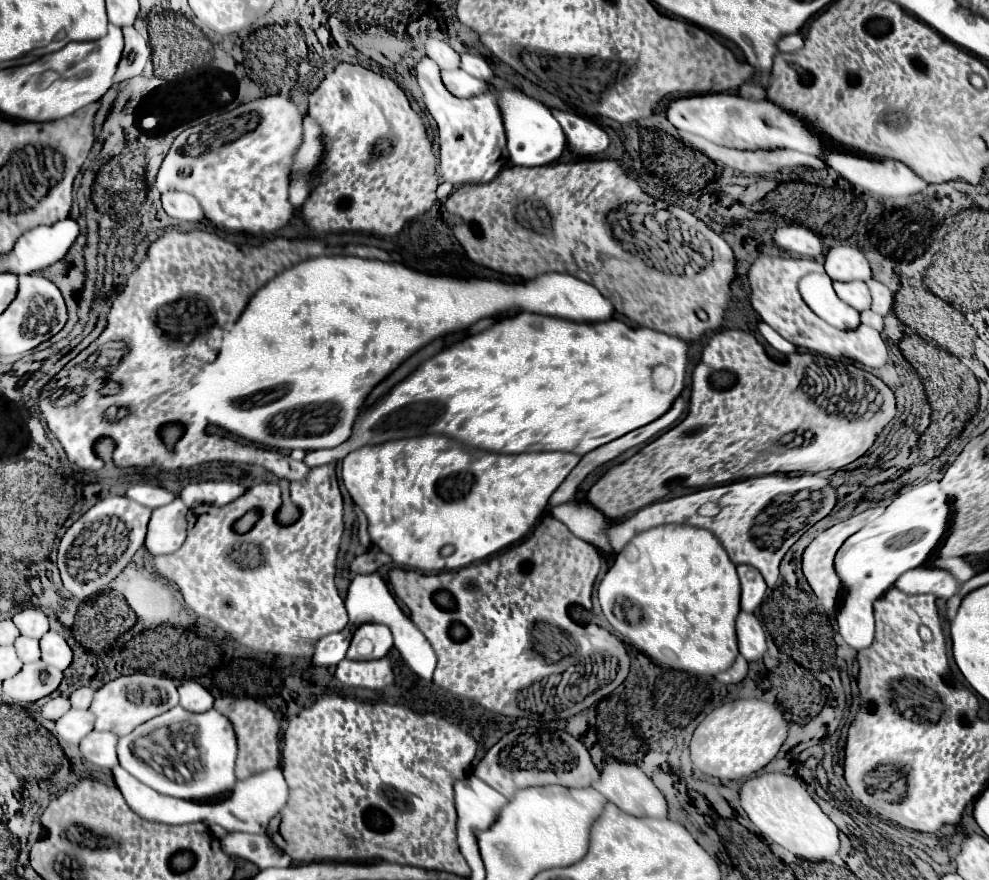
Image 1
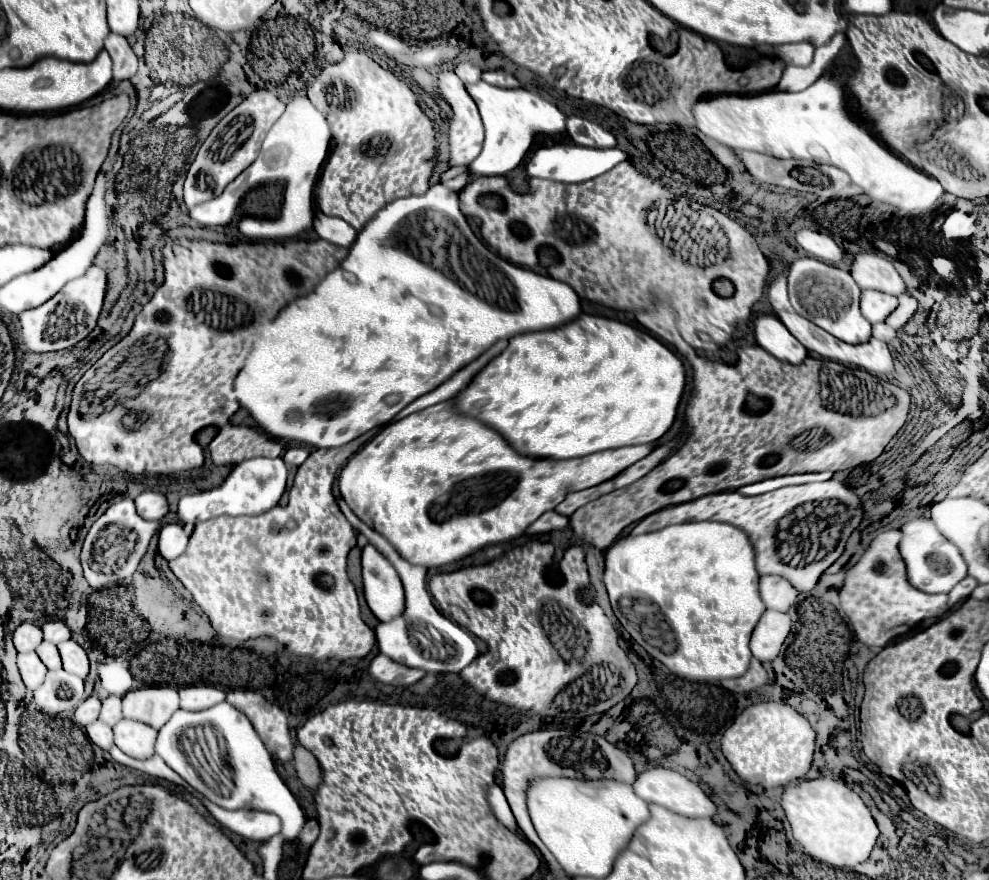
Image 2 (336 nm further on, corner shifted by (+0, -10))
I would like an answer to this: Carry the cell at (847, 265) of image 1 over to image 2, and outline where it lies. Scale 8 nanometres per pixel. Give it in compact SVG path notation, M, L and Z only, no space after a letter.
M859 253L851 265L851 275L861 289L875 289L889 295L903 295L905 283L889 259L875 253Z

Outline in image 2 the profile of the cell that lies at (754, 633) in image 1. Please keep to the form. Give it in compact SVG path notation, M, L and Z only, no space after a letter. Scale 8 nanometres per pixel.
M767 611L757 623L751 637L753 657L757 657L761 663L771 663L779 655L791 629L793 629L793 617L789 613Z

